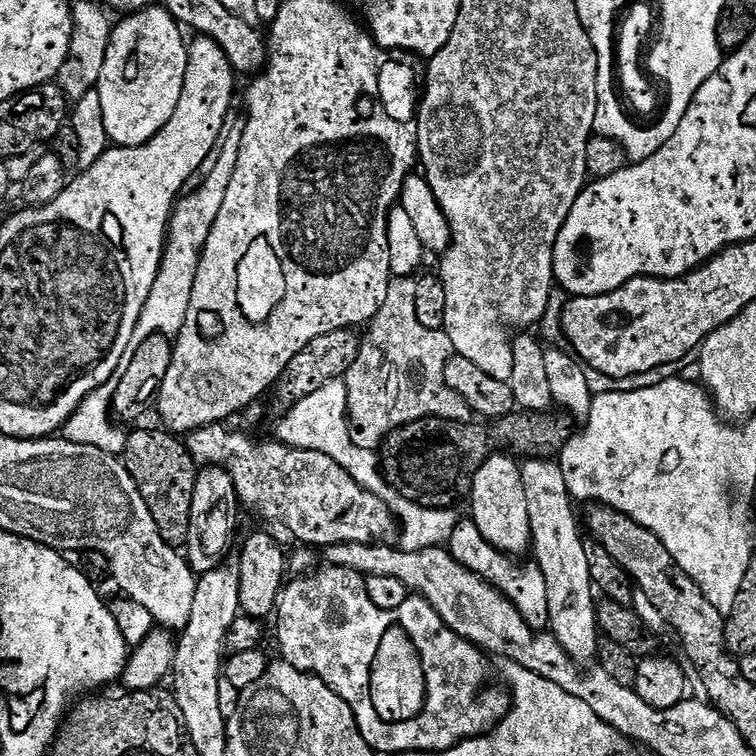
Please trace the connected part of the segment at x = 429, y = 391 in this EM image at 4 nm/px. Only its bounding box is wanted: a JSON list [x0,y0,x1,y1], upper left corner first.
[343,278,474,452]

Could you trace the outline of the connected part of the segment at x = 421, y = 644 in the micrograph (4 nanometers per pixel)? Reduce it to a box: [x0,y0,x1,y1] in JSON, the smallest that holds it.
[360,598,510,754]

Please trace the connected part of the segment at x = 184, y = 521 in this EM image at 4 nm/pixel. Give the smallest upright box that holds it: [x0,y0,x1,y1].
[122,431,197,550]

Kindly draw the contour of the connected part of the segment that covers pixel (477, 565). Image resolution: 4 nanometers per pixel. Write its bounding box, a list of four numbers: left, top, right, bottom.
[446,518,548,630]

